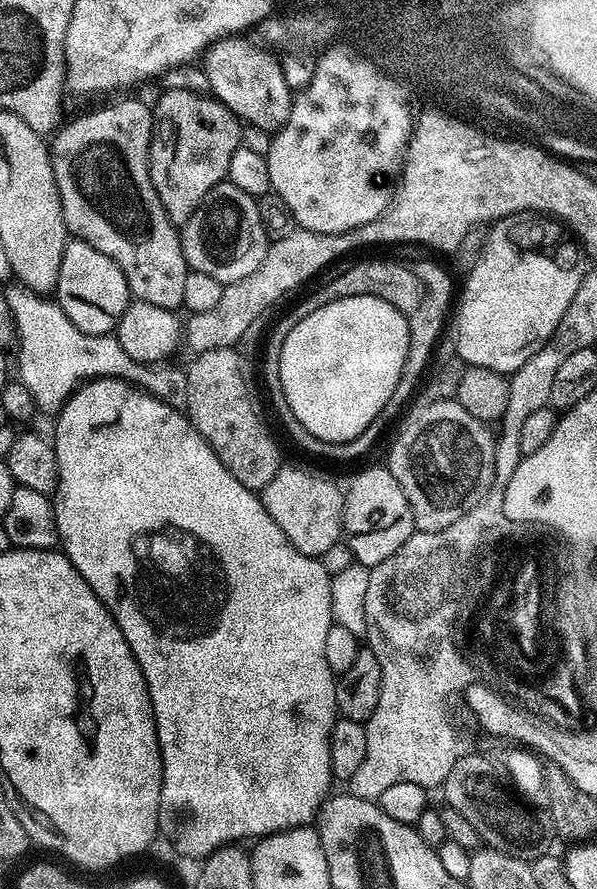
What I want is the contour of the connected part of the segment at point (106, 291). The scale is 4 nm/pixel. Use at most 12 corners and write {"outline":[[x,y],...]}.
{"outline":[[69,239],[55,303],[86,334],[107,336],[130,303],[122,270]]}

